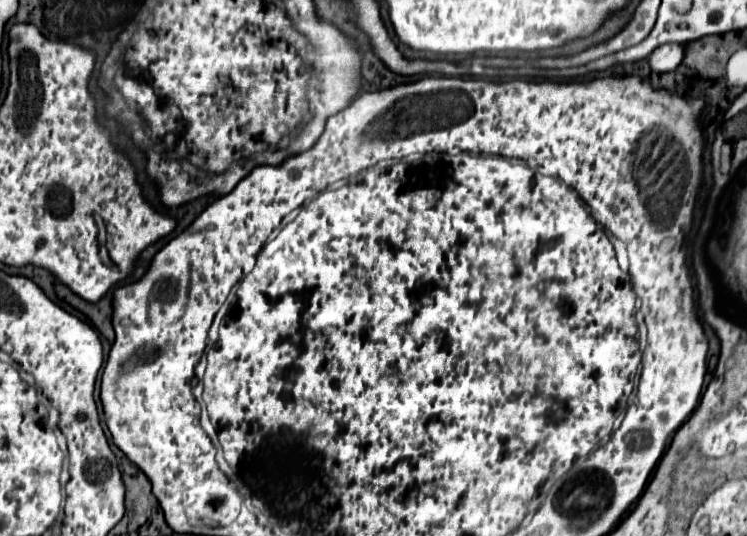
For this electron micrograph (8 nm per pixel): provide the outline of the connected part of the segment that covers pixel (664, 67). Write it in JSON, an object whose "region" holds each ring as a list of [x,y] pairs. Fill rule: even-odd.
{"region":[[[661,45],[649,55],[649,67],[653,73],[667,73],[675,71],[677,65],[683,61],[683,45]]]}

